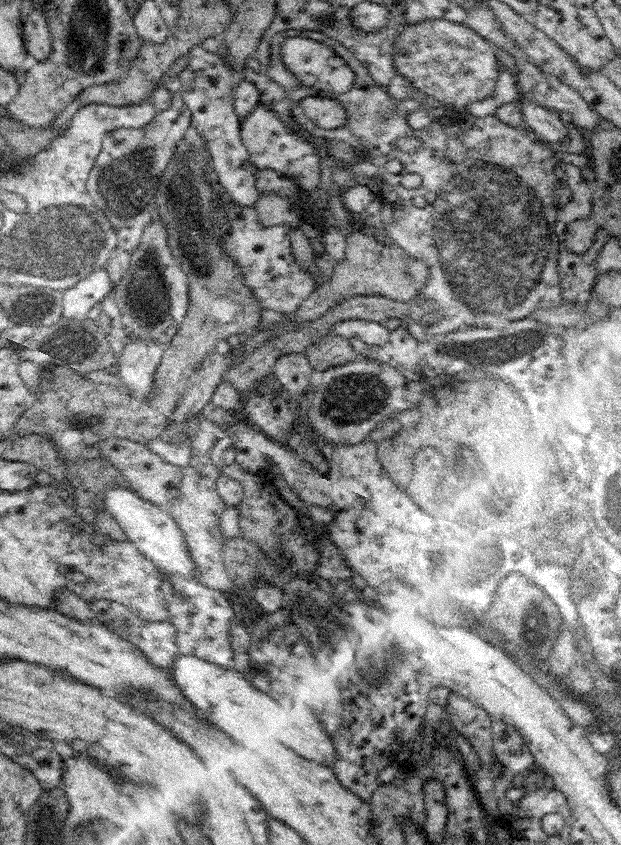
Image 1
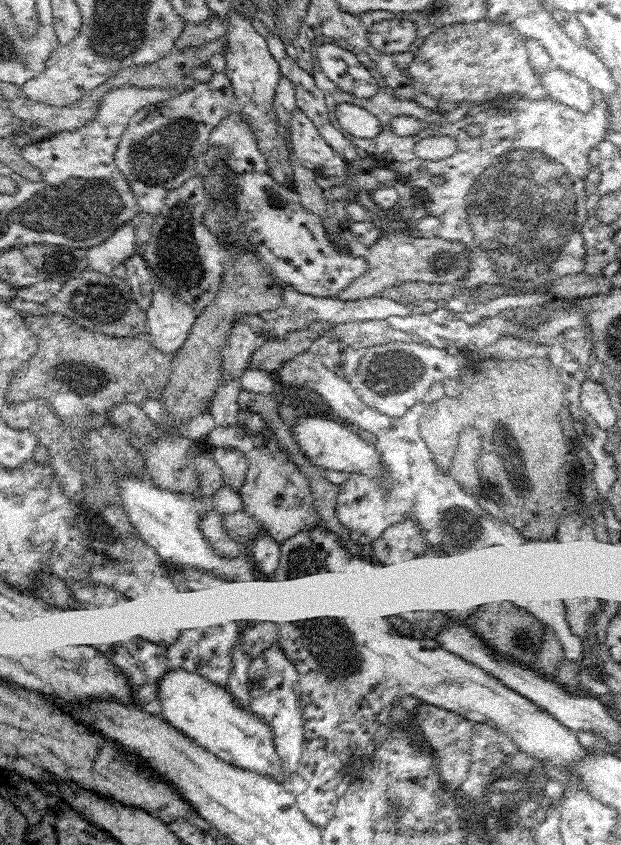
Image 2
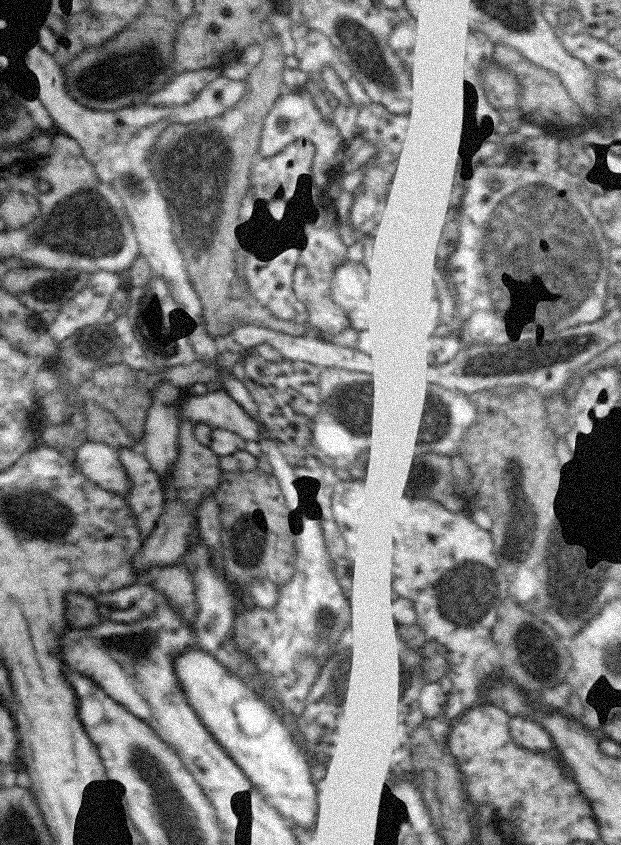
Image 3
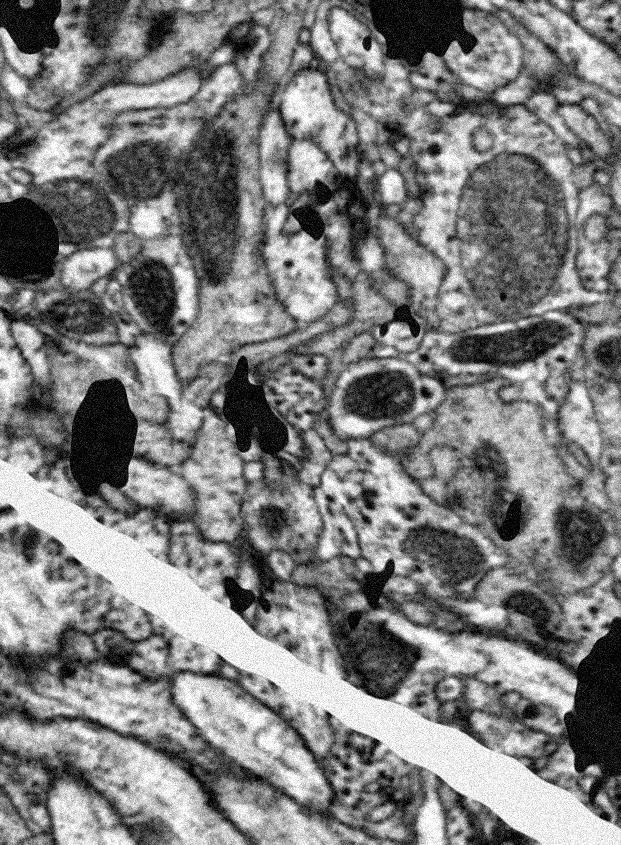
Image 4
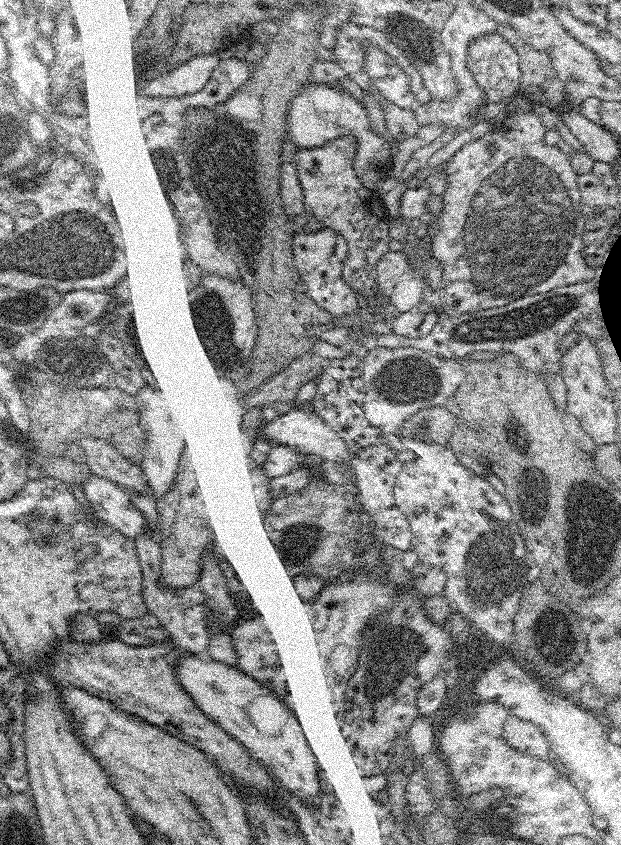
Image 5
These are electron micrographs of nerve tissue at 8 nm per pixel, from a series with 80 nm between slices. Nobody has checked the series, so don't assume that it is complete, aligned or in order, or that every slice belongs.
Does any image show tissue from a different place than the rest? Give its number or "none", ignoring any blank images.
none

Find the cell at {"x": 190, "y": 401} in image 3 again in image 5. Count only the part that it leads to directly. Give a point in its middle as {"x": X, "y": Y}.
{"x": 303, "y": 430}

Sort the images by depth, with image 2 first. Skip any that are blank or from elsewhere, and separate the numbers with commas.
2, 1, 4, 5, 3

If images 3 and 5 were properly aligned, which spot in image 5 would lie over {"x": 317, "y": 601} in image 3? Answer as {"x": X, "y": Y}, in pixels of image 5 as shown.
{"x": 372, "y": 591}

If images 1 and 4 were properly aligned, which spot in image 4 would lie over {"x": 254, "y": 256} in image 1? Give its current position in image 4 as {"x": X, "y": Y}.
{"x": 281, "y": 261}

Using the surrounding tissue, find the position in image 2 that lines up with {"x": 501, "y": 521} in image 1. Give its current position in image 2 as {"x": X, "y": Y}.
{"x": 525, "y": 513}

